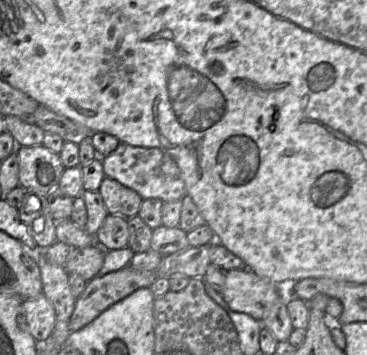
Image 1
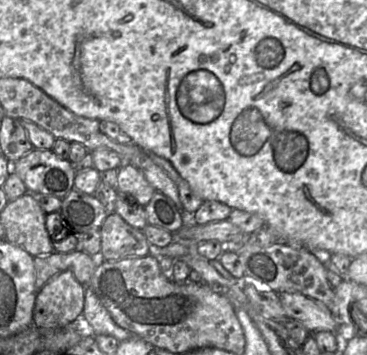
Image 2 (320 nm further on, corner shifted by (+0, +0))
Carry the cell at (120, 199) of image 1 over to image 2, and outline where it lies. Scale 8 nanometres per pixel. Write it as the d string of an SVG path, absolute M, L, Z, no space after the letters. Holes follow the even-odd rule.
M123 163L118 168L116 191L119 194L134 196L137 199L137 204L145 207L156 190L139 169L129 163Z

